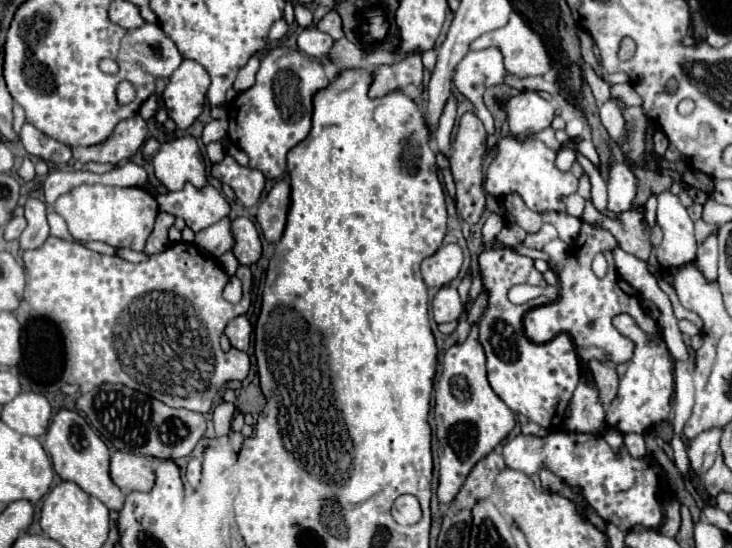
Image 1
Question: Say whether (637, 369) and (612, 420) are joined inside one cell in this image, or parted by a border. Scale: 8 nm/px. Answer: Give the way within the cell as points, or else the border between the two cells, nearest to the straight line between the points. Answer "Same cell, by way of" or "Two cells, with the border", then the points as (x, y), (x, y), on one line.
Same cell, by way of (643, 385), (636, 400)

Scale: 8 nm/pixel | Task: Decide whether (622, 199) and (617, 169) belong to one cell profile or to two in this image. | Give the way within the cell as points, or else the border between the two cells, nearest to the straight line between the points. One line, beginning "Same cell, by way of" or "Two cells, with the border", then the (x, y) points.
Same cell, by way of (619, 184)

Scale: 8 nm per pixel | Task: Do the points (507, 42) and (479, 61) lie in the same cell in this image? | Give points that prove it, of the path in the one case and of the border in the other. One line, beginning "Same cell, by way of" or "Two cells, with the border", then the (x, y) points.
Two cells, with the border (469, 50), (500, 49), (506, 72), (509, 75), (520, 78), (544, 77)

